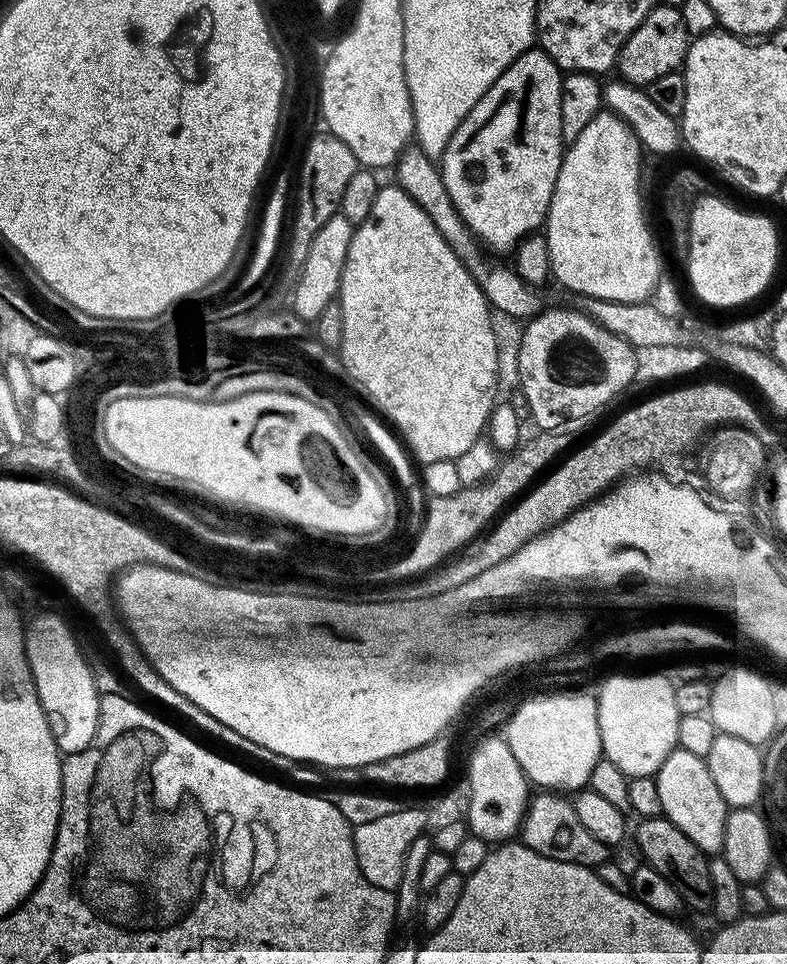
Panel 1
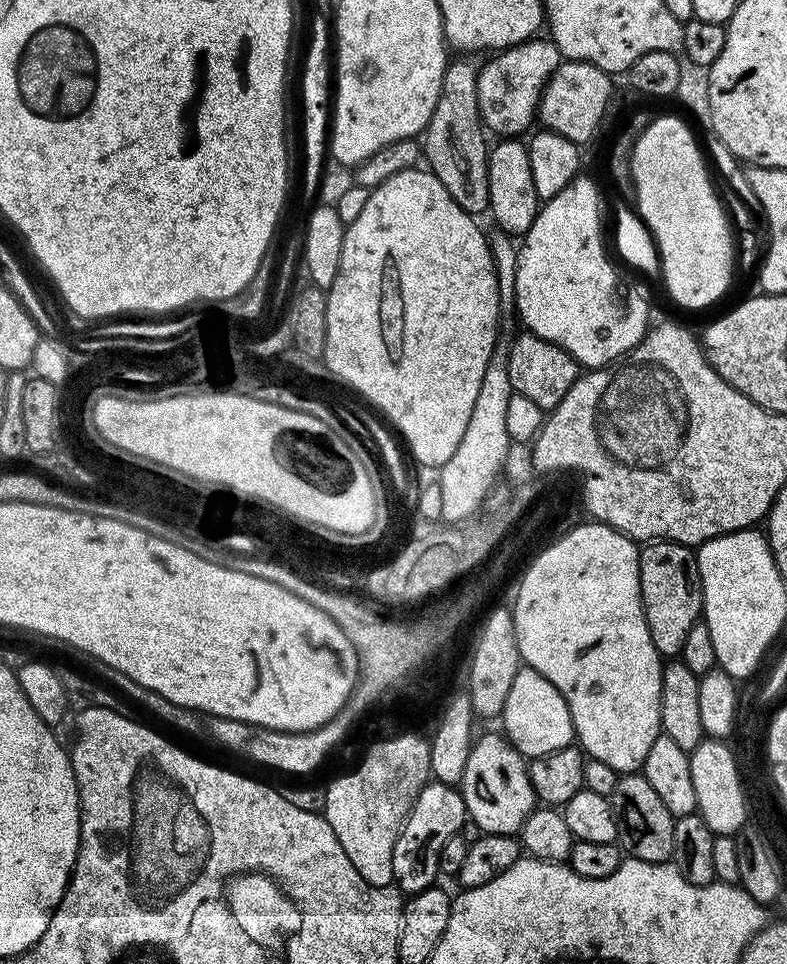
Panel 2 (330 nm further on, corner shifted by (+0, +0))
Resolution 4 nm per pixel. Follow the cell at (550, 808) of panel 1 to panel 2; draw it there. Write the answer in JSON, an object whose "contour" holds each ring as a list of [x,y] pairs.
{"contour":[[[499,731],[488,732],[484,737],[477,739],[470,750],[470,758],[466,758],[466,770],[458,785],[464,797],[464,811],[467,819],[478,822],[485,834],[502,834],[516,836],[521,831],[527,818],[538,808],[536,791],[528,777],[528,764]]]}

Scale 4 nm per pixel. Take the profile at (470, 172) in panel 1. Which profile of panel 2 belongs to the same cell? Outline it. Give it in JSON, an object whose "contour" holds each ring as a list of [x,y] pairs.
{"contour":[[[533,38],[513,44],[510,48],[497,51],[493,55],[496,56],[493,60],[479,65],[476,89],[480,103],[480,118],[484,121],[485,129],[489,133],[497,132],[497,137],[516,138],[533,127],[532,120],[534,124],[544,87],[561,66],[562,57],[555,42],[550,38],[540,39]]]}

